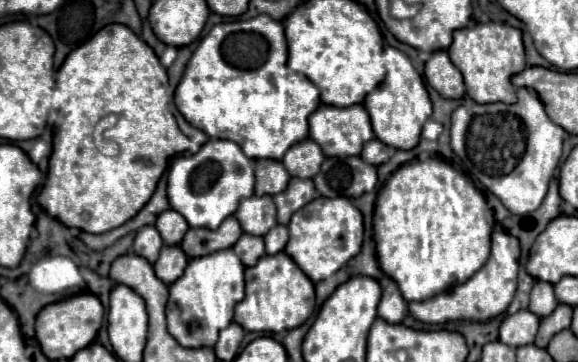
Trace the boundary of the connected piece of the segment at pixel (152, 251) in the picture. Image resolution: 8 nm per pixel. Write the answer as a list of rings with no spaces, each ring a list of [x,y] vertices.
[[[144,226],[142,230],[136,232],[136,240],[132,246],[132,252],[146,258],[150,264],[154,264],[158,260],[160,248],[162,248],[162,238],[158,234],[158,230],[154,226]]]

